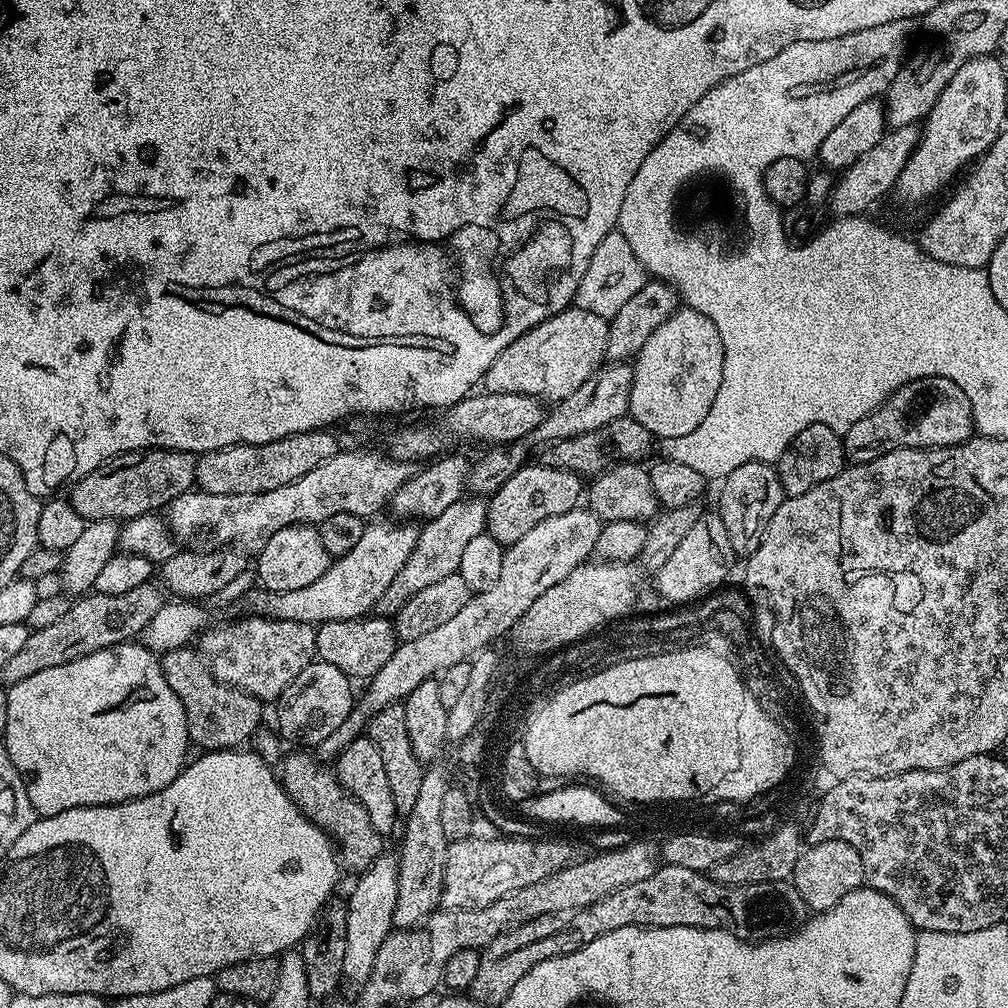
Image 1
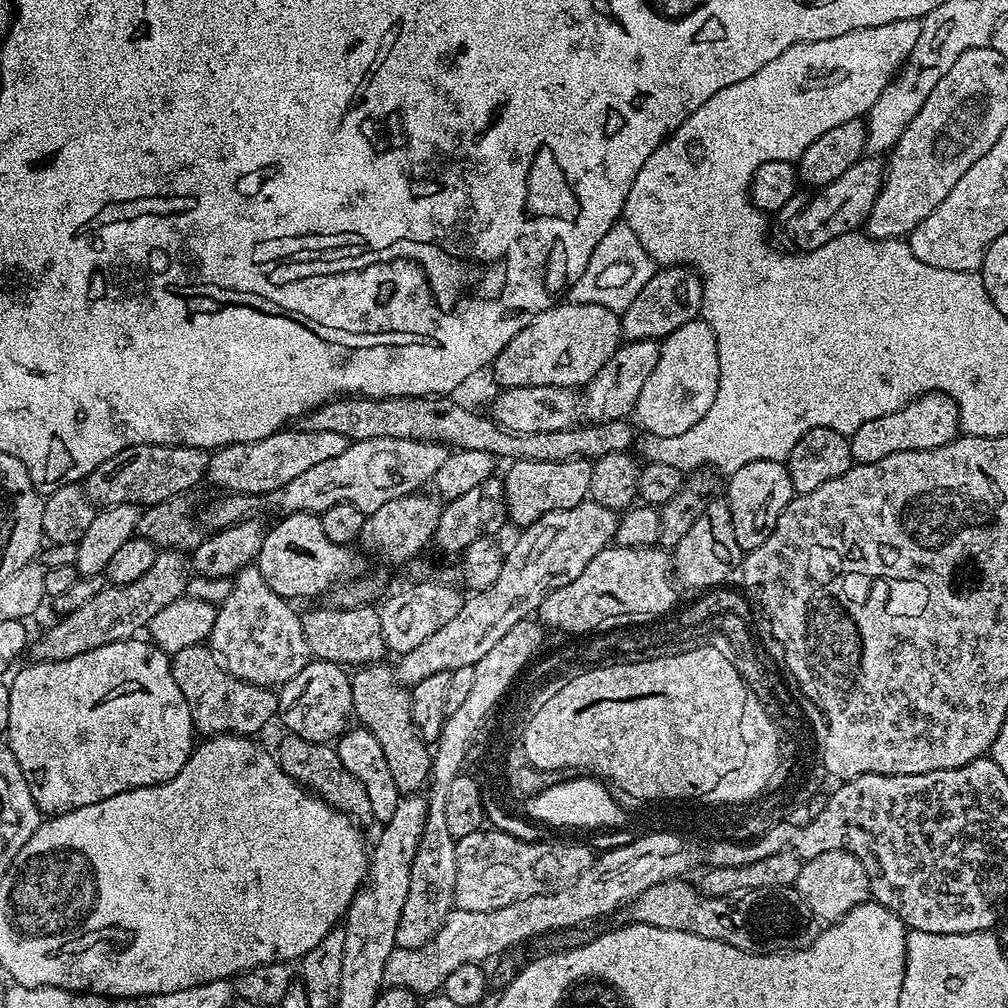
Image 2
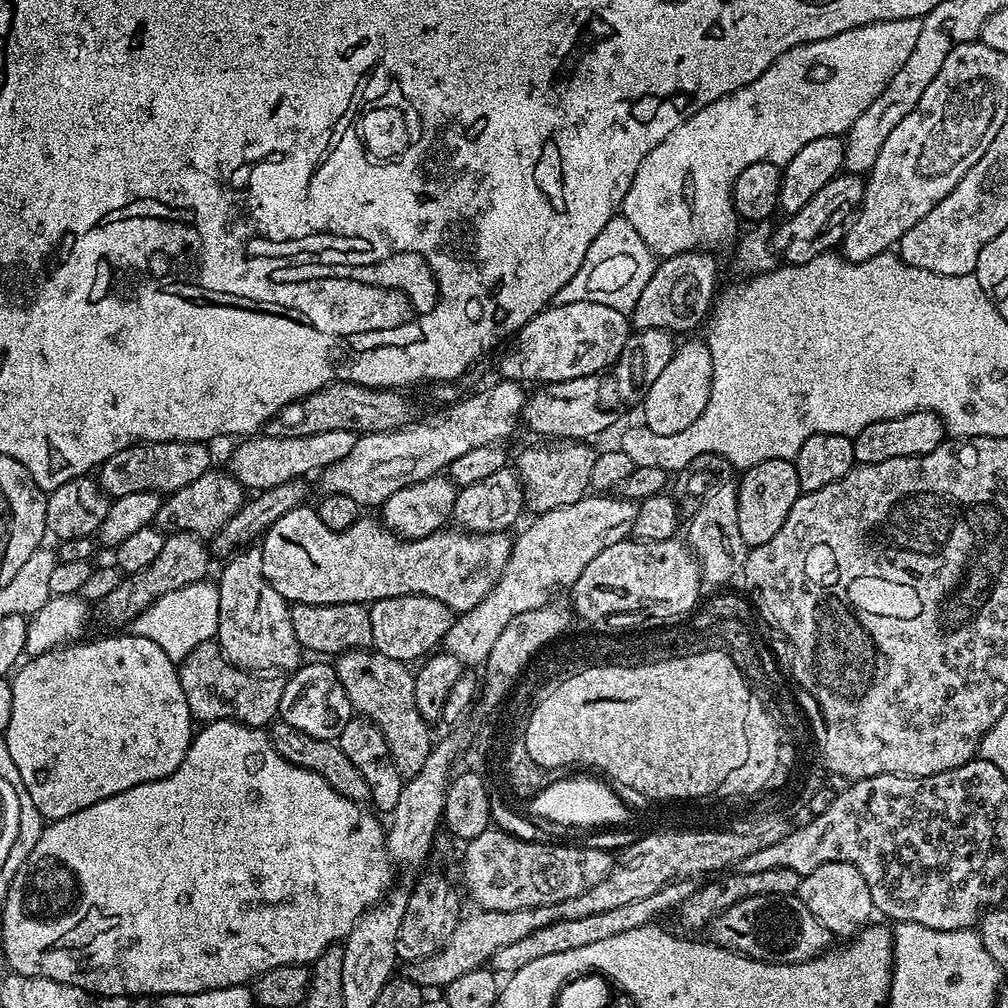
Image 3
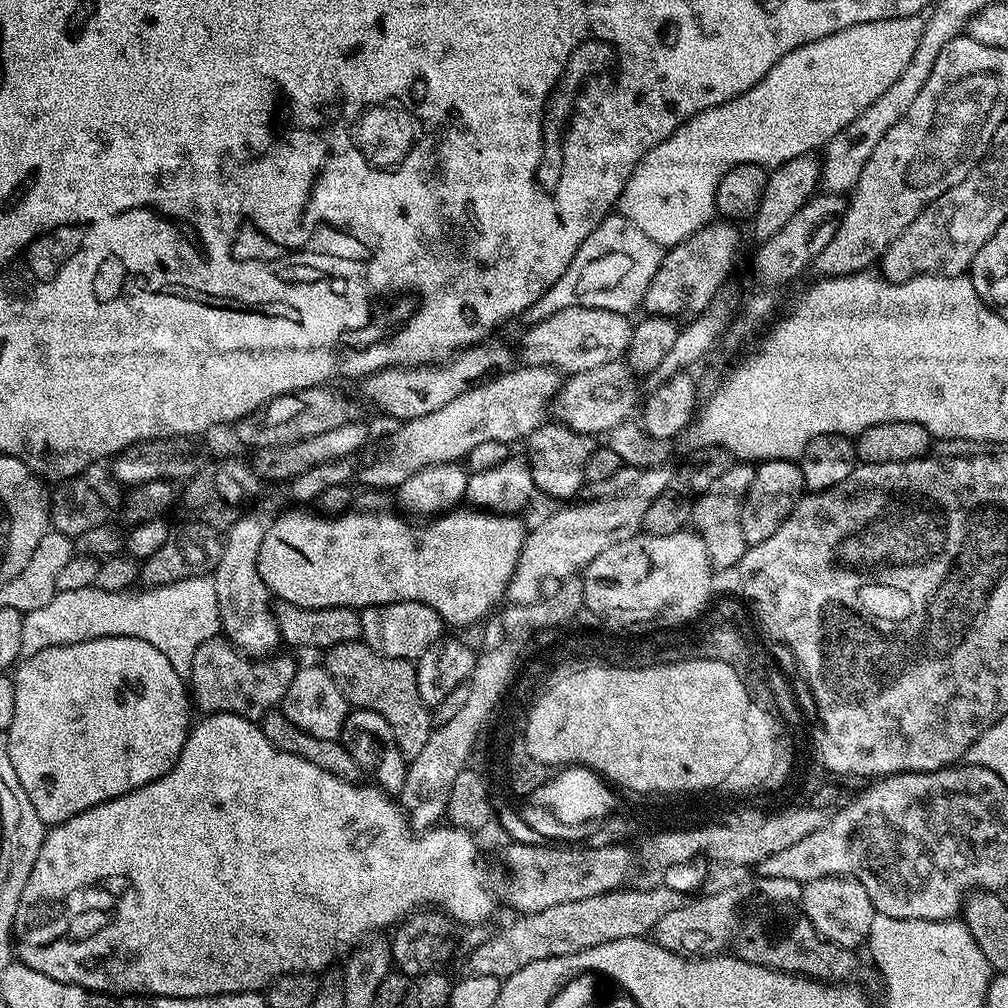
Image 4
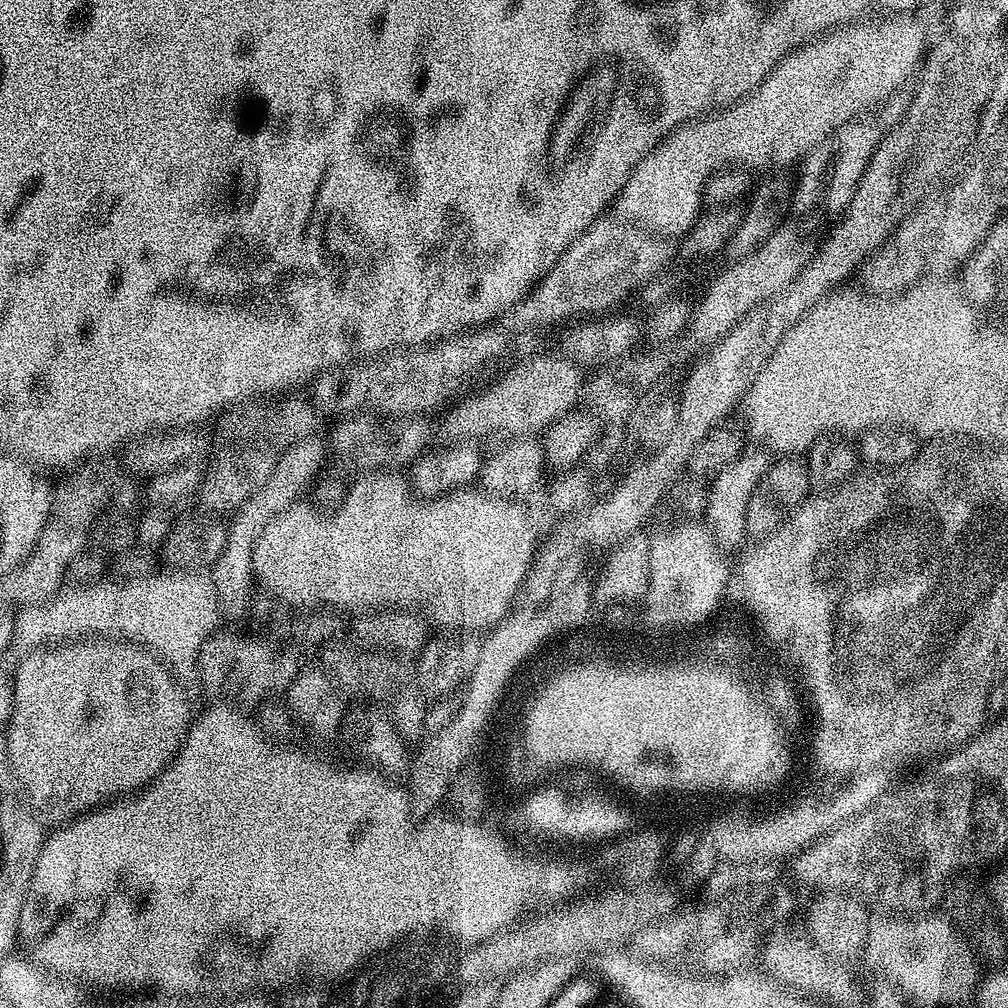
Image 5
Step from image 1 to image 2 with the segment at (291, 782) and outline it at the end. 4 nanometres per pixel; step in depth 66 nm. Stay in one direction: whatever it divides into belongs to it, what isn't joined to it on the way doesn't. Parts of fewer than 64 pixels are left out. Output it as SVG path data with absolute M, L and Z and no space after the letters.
M284 734L280 745L274 748L274 755L282 770L290 774L290 778L294 778L305 790L311 790L334 810L355 820L361 829L368 830L368 827L377 823L370 810L370 797L366 795L366 786L362 786L362 782L358 782L358 778L354 778L354 774L350 774L346 766L342 766L342 758L338 758L331 743L319 744L306 738Z

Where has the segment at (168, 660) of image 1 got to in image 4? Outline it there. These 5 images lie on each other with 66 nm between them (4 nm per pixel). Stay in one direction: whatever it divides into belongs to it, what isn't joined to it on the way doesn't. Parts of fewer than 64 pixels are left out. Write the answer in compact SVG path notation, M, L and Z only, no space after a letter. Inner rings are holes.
M223 635L211 636L194 654L194 666L186 677L190 685L190 700L201 708L201 713L225 712L259 722L268 712L273 711L283 701L298 661L292 656L276 654L267 662L260 658L244 655ZM269 663L269 664L268 664Z

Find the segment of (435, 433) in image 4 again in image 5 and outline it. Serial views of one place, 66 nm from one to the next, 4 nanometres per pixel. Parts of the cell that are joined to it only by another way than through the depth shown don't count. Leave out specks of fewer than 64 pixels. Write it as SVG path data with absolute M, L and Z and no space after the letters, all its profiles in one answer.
M537 354L522 361L495 382L453 403L447 409L448 417L444 420L444 432L449 436L447 439L452 442L480 442L483 436L496 436L499 432L509 432L507 435L512 438L520 438L525 434L540 434L549 424L573 411L581 403L586 383L586 376L580 373L581 365L563 355L560 355L561 357L544 355Z

